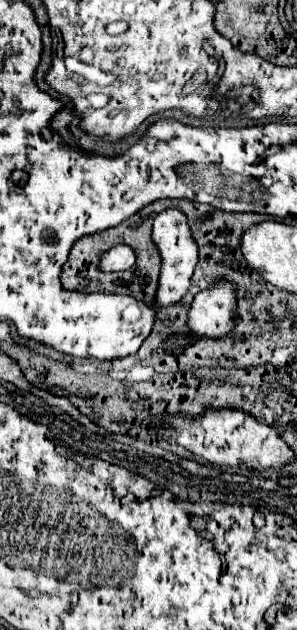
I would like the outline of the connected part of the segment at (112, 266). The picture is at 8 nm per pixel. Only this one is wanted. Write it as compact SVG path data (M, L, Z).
M116 244L100 254L98 266L104 272L116 272L116 270L128 270L130 266L134 266L134 262L136 262L134 250L126 244Z

